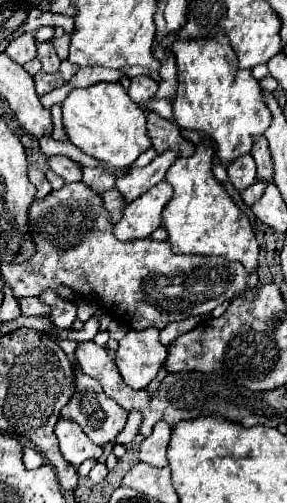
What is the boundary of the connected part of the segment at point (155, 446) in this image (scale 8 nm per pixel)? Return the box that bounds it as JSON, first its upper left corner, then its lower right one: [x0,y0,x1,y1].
[139,421,171,467]

